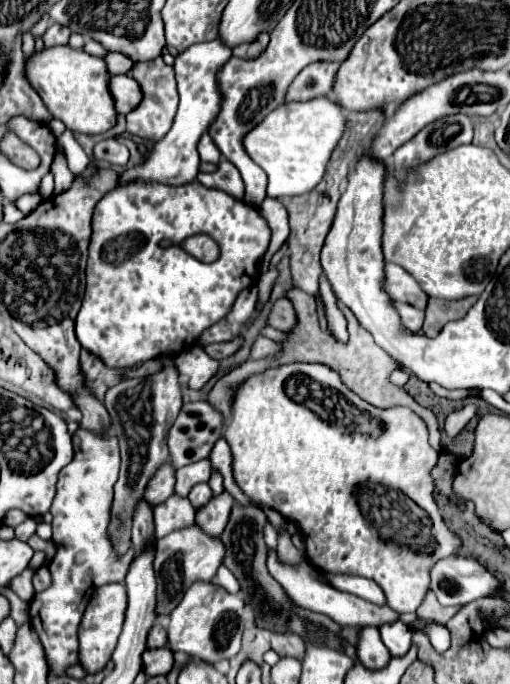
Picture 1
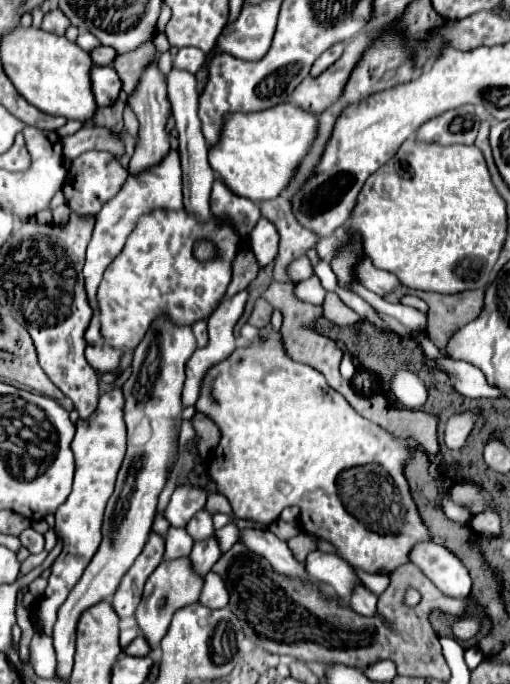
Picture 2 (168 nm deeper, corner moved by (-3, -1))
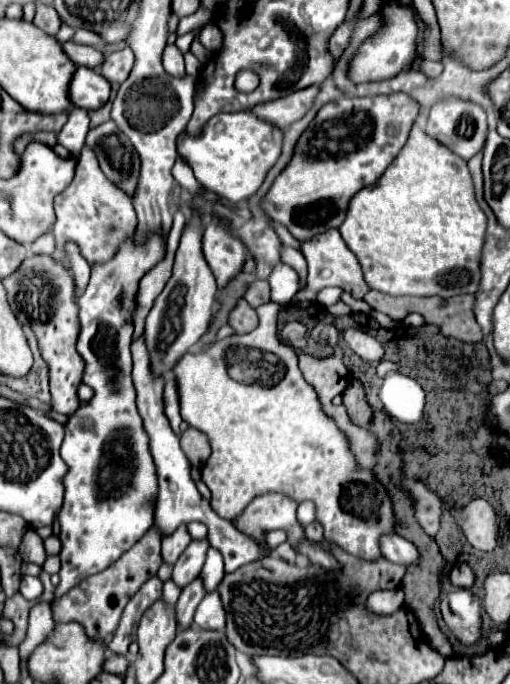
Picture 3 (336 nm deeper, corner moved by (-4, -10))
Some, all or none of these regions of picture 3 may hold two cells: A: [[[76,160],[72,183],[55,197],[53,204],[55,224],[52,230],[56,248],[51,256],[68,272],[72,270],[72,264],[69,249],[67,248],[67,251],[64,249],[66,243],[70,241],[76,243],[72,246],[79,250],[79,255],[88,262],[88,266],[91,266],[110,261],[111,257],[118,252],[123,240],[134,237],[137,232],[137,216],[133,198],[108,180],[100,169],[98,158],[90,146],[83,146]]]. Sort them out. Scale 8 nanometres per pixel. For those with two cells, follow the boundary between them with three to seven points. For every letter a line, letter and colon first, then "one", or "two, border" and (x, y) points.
A: one

